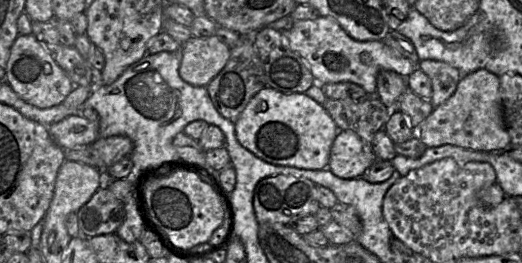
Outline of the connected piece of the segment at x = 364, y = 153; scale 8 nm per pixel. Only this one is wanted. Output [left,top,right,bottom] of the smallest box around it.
[327,130,377,179]

